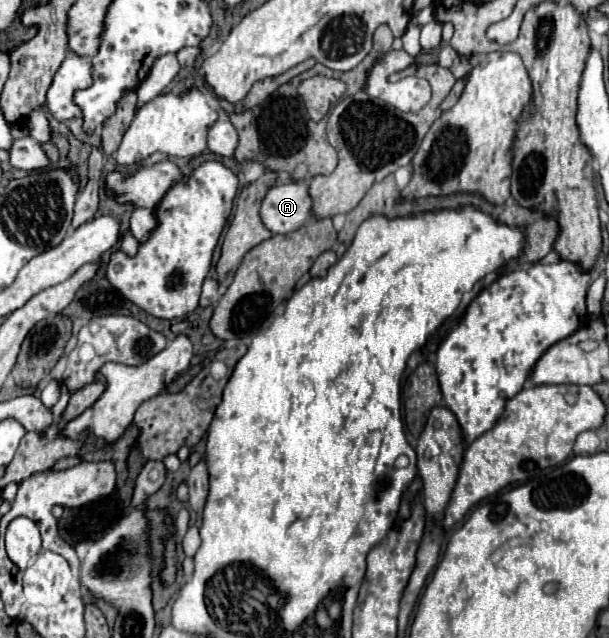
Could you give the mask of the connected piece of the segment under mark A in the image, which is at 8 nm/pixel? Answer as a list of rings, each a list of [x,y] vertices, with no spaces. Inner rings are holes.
[[[306,181],[280,183],[262,201],[262,223],[272,233],[292,233],[312,217],[312,199]]]

